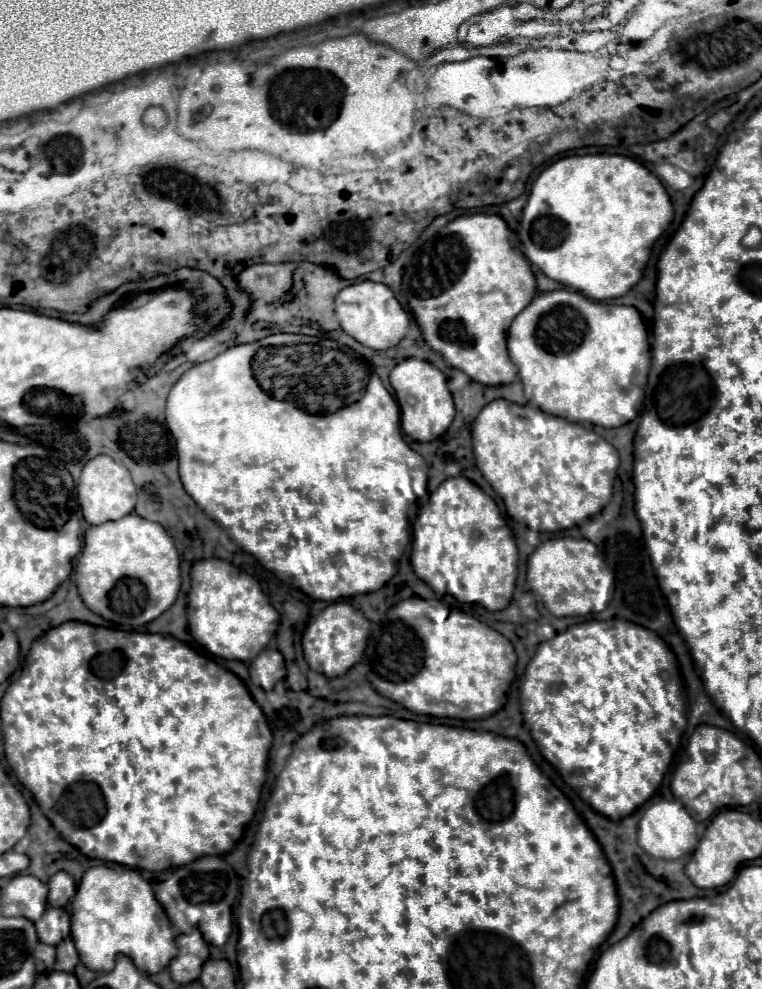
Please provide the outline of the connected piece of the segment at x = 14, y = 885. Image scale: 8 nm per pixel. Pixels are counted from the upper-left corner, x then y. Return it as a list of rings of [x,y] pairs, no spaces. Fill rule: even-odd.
[[[16,875],[2,889],[2,915],[24,915],[40,919],[46,911],[48,885],[34,875]]]

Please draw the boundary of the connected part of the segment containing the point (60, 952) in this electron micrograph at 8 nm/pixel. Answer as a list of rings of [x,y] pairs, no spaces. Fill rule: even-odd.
[[[64,939],[58,947],[56,947],[56,965],[54,969],[56,971],[68,971],[72,973],[74,967],[78,965],[78,953],[76,953],[76,947],[72,943],[72,939]]]

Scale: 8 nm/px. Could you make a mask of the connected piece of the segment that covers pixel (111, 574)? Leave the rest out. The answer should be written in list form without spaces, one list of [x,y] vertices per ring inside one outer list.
[[[130,513],[124,519],[108,521],[108,523],[90,527],[86,531],[84,549],[78,555],[78,565],[76,565],[76,585],[78,585],[80,597],[84,599],[90,611],[102,615],[106,621],[120,625],[122,629],[136,629],[156,619],[176,601],[178,589],[180,589],[178,567],[180,567],[180,555],[174,547],[172,537],[164,531],[164,527],[158,523],[146,521],[136,513]]]

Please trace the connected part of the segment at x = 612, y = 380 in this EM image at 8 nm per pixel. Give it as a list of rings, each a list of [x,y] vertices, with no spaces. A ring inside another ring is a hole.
[[[556,289],[556,291],[548,291],[548,293],[538,293],[532,303],[512,321],[510,331],[508,331],[508,353],[510,359],[514,361],[514,365],[518,367],[518,375],[522,379],[524,385],[524,395],[528,389],[528,399],[538,405],[544,413],[574,421],[574,423],[582,423],[588,421],[592,425],[600,425],[600,427],[620,427],[630,423],[634,417],[641,412],[642,401],[644,399],[644,387],[646,387],[646,377],[648,377],[648,369],[650,369],[650,343],[648,343],[648,331],[646,325],[640,317],[640,313],[634,307],[628,305],[610,305],[610,303],[598,303],[598,301],[590,301],[584,295],[580,295],[578,291],[568,291],[568,289]]]

